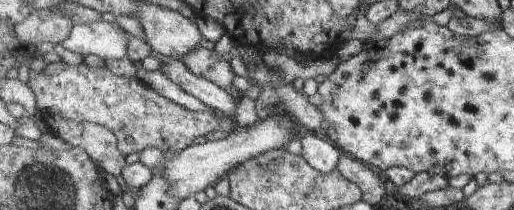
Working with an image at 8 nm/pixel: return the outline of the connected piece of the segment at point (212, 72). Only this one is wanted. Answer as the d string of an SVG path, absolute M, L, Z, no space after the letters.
M199 46L179 59L189 67L189 71L198 77L207 79L222 89L234 92L235 73L231 69L231 63L225 61L217 51L203 49Z

